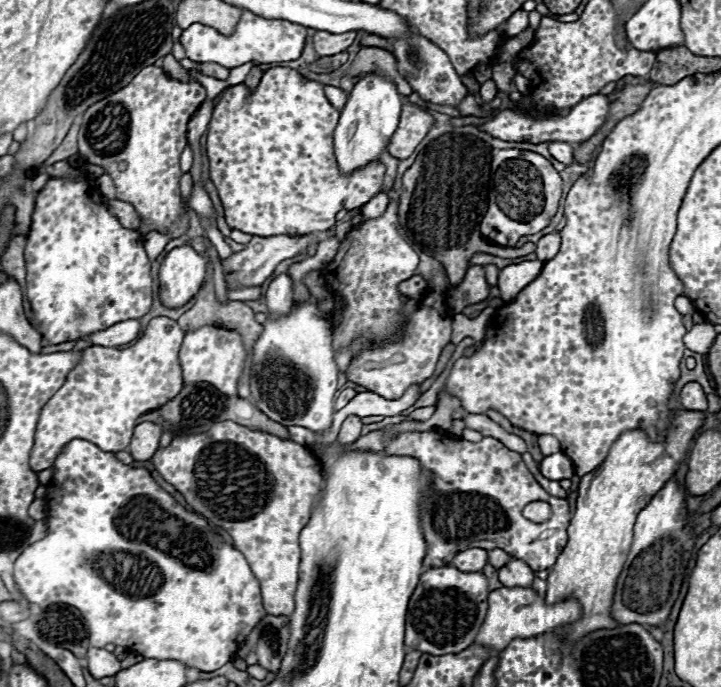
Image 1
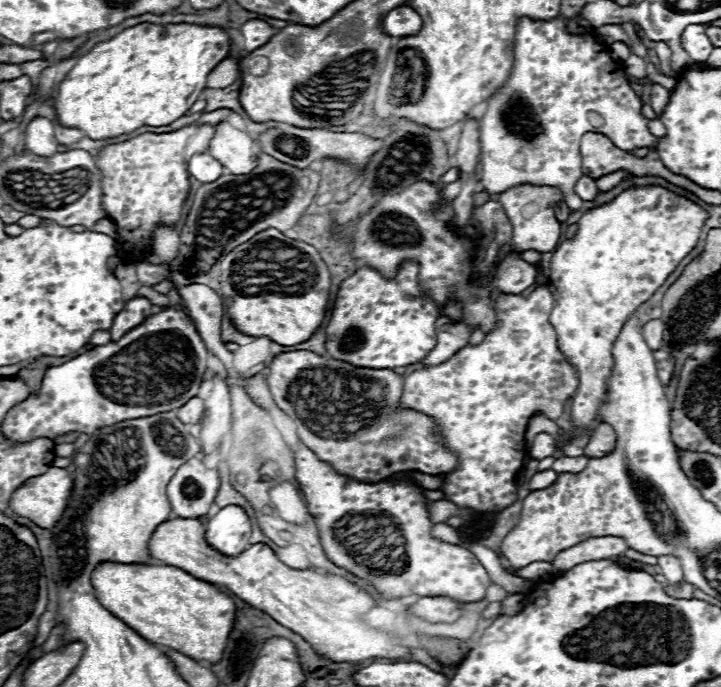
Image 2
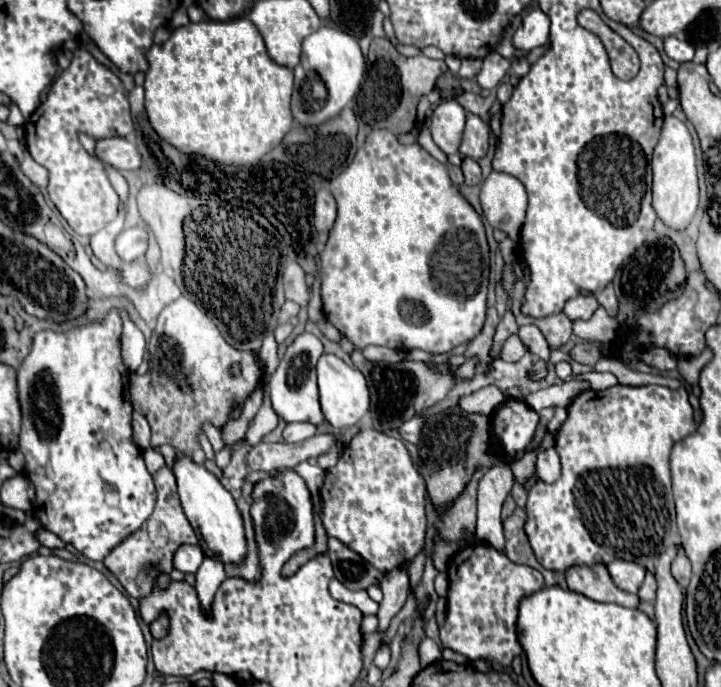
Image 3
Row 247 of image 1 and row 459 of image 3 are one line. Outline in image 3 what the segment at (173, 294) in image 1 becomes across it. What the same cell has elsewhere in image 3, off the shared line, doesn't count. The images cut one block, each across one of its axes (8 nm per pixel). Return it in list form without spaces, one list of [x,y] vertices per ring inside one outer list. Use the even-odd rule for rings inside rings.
[[[180,456],[174,464],[174,474],[178,482],[178,494],[188,522],[194,532],[202,540],[202,548],[206,556],[214,556],[214,560],[222,560],[224,564],[242,564],[246,560],[246,536],[240,510],[232,494],[220,484],[220,480],[208,472],[204,466],[192,462],[186,456]]]

